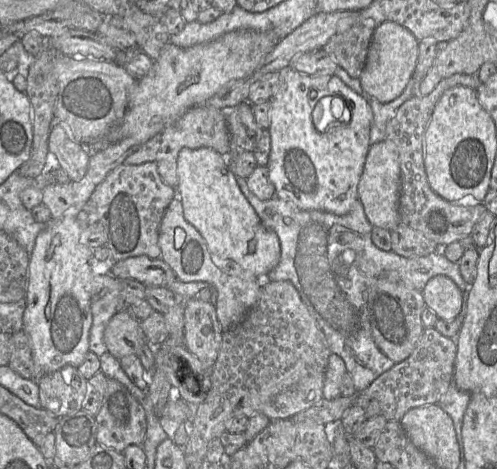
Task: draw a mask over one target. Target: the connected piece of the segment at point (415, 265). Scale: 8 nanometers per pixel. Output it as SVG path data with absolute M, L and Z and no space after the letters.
M244 178L236 179L240 190L254 208L262 224L274 231L279 238L280 260L264 278L265 281L289 281L295 286L303 303L324 333L330 351L344 361L358 393L366 390L377 377L395 364L379 350L372 337L367 300L374 283L380 278L387 278L389 281L401 281L407 287L422 292L431 278L445 275L452 279L462 292L471 289L471 285L467 284L461 275L459 264L449 261L442 251L406 258L393 251L388 252L377 248L371 239L373 226L366 217L363 204L359 199L347 214L341 216L319 210L301 210L291 202L276 196L269 200L260 200L248 189Z

